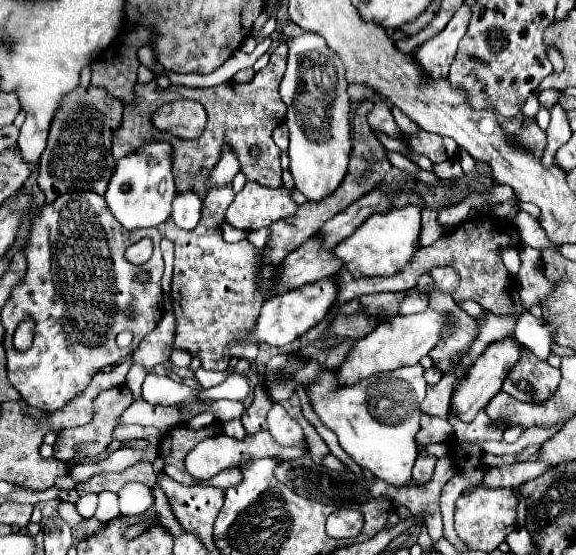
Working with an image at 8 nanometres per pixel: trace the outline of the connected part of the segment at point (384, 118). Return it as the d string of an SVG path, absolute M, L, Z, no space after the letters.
M376 101L374 109L372 109L370 115L368 115L368 123L370 123L372 129L378 131L378 133L384 133L384 135L396 137L396 139L402 137L402 135L400 135L402 131L400 131L400 127L398 127L396 121L394 121L392 111L388 109L388 103L384 103L384 101Z

